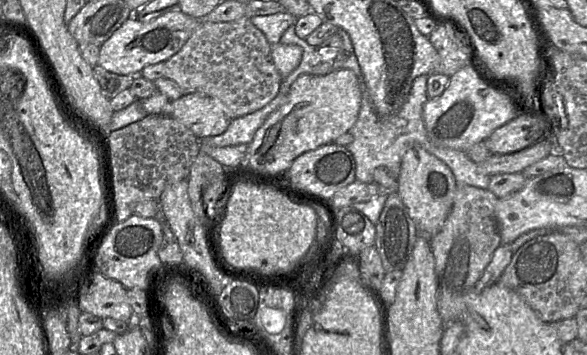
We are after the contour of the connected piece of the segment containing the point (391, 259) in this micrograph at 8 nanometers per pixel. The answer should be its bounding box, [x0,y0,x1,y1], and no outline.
[374,192,419,273]

